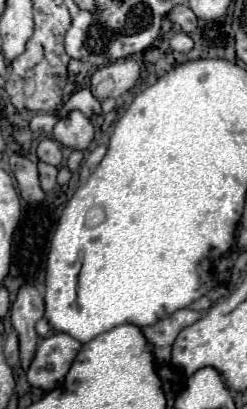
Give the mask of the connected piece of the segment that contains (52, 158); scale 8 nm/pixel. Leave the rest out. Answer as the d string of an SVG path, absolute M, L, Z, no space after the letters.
M43 139L39 143L37 157L39 157L39 161L45 161L45 163L55 165L55 167L59 167L61 165L61 159L63 159L61 149L59 149L59 143L53 141L53 139Z

